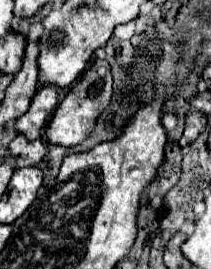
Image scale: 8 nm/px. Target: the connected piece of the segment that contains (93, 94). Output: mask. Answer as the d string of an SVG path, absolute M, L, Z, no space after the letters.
M96 59L84 73L82 77L74 83L74 87L68 91L64 101L56 107L48 127L46 127L46 137L54 145L64 145L64 147L74 147L74 143L82 143L86 135L90 135L90 127L94 127L94 119L98 119L100 111L108 107L112 97L112 75L110 75L110 65L104 59Z

